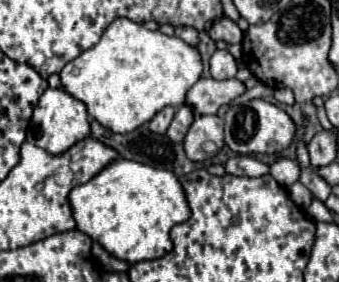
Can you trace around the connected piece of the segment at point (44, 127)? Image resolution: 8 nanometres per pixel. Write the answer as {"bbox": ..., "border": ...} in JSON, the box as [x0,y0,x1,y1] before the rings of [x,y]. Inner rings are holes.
{"bbox":[26,89,90,155],"border":[[[46,89],[44,95],[40,97],[36,109],[34,109],[26,141],[34,143],[36,147],[42,147],[50,155],[62,155],[74,143],[78,143],[86,137],[90,137],[90,123],[88,123],[86,105],[82,101],[76,101],[64,89]]]}

